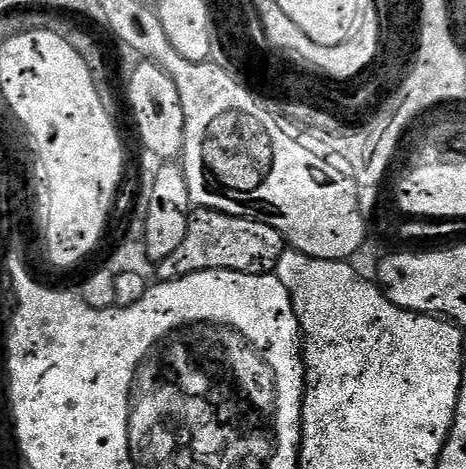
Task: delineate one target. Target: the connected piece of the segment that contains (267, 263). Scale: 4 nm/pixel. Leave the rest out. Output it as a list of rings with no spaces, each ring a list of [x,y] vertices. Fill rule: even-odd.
[[[197,208],[189,217],[187,234],[180,247],[156,265],[158,281],[178,280],[203,270],[231,270],[239,274],[270,275],[279,258],[287,250],[283,234],[267,222],[217,212],[213,208]]]

